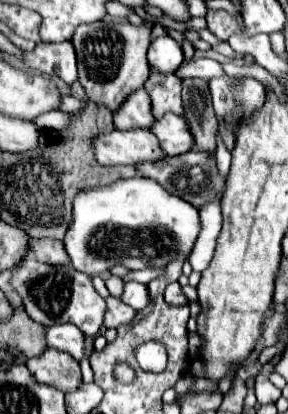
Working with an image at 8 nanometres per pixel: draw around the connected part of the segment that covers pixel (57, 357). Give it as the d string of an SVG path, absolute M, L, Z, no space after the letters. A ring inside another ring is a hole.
M47 348L47 352L43 352L41 356L27 360L27 368L39 384L53 386L63 394L75 392L83 384L79 364L75 360L69 360L69 354L61 350Z

